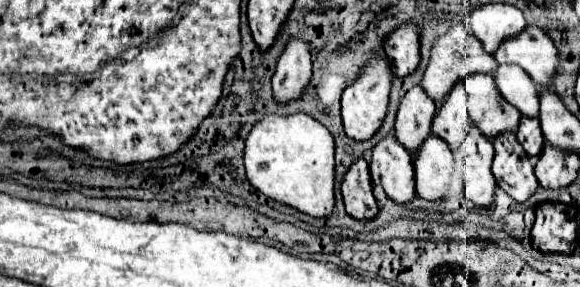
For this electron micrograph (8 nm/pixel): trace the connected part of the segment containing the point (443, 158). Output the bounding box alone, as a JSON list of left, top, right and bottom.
[413,134,453,200]

